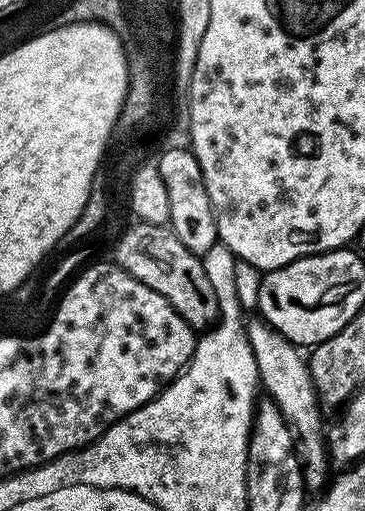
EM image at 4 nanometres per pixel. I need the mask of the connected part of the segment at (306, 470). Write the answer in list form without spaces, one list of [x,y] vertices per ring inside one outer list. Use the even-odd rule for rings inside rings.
[[[253,318],[246,323],[247,339],[253,348],[254,360],[258,366],[259,380],[264,393],[278,406],[285,419],[289,436],[293,439],[294,452],[302,468],[304,489],[308,492],[322,493],[331,478],[331,461],[326,445],[325,422],[319,398],[316,396],[310,363],[301,356],[302,351],[292,345],[282,334],[260,318]]]

